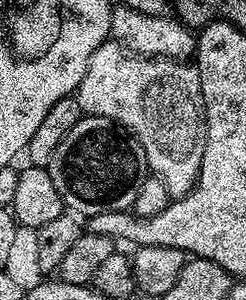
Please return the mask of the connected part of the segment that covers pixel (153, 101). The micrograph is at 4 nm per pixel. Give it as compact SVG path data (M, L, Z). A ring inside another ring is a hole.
M108 42L95 51L93 58L89 58L85 78L81 78L77 89L77 99L86 115L109 118L139 141L145 150L148 169L165 182L171 197L181 197L195 185L199 179L201 158L205 154L207 121L203 114L201 78L194 63L128 54L118 44Z

